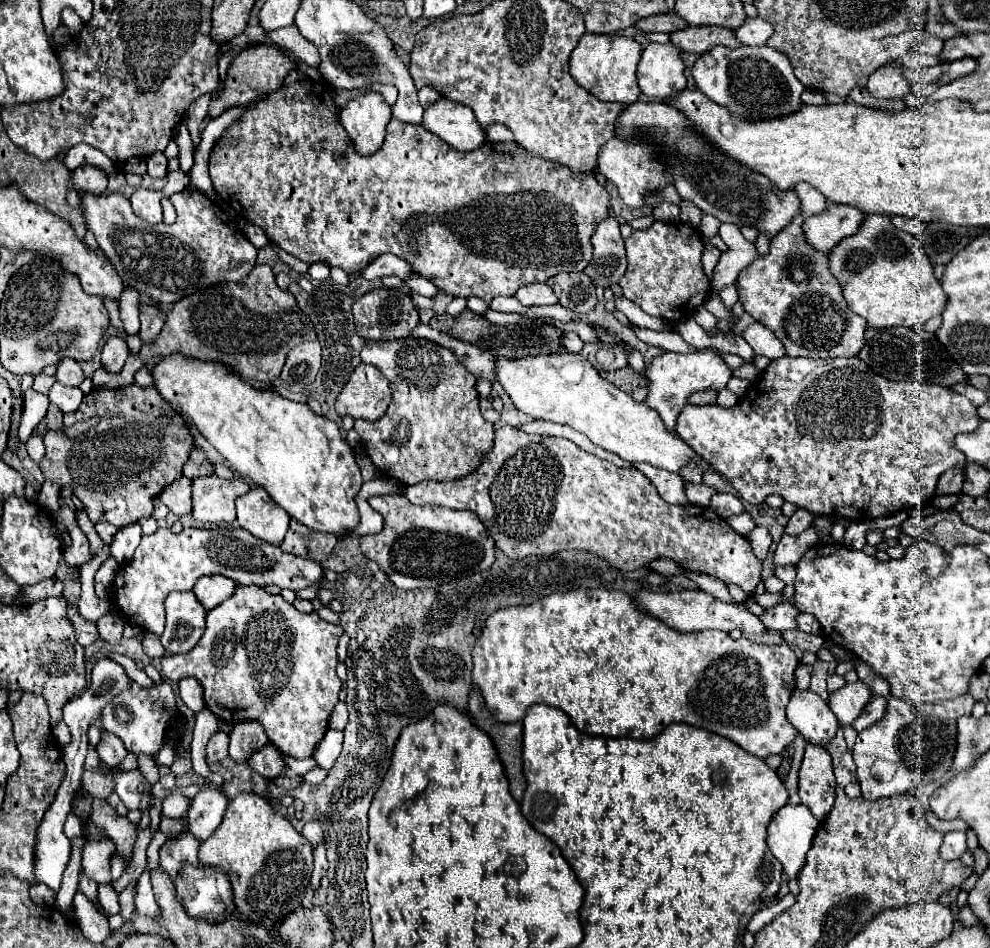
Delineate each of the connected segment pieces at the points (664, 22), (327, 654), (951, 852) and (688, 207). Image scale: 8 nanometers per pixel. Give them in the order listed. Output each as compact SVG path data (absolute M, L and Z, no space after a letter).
M675 13L645 17L643 21L635 23L635 29L643 31L643 33L673 33L673 31L679 31L683 27L687 27L687 23Z
M237 587L233 597L207 611L205 633L199 643L179 655L165 655L161 659L161 673L171 681L195 677L203 687L205 705L225 723L259 721L269 737L269 743L293 759L311 757L317 743L329 729L329 717L339 701L341 679L337 677L337 643L343 635L341 625L323 621L315 611L299 613L281 595L271 595L261 587Z
M949 831L943 835L943 845L941 845L939 853L945 861L955 861L955 859L961 859L965 849L967 849L965 831Z
M689 201L681 203L681 221L697 227L699 225L699 217L701 217L701 211L695 205L691 205Z

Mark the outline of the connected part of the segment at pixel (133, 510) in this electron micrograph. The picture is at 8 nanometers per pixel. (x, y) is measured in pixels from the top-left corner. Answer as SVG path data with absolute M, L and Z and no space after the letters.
M133 383L119 391L93 389L89 395L83 397L77 411L65 413L63 417L65 425L75 425L79 421L91 421L91 427L79 437L67 437L61 431L47 431L43 435L45 457L41 459L39 467L45 475L45 483L41 491L43 497L39 497L39 505L51 513L53 489L57 491L61 487L69 487L79 497L93 523L107 521L117 529L121 529L139 521L141 517L149 517L153 511L151 499L163 487L181 477L181 467L187 461L187 455L193 447L193 437L185 427L185 419L181 417L181 413L175 411L157 393L155 387L139 387Z

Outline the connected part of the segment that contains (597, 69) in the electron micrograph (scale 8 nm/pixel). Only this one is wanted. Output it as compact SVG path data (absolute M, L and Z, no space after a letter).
M585 33L579 45L571 53L569 73L585 91L595 95L599 101L629 105L629 103L636 103L641 95L635 77L639 57L641 57L641 45L631 37Z

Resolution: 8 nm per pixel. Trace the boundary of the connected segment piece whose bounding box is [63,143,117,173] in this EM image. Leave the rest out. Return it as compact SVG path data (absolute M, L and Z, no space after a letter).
M87 143L71 147L71 149L65 153L63 163L65 163L65 167L67 167L69 171L73 171L73 169L77 169L77 167L81 167L81 165L95 165L95 167L103 169L105 173L115 173L115 171L117 171L117 169L115 169L115 163L113 163L107 155L103 155L99 149L87 145Z

